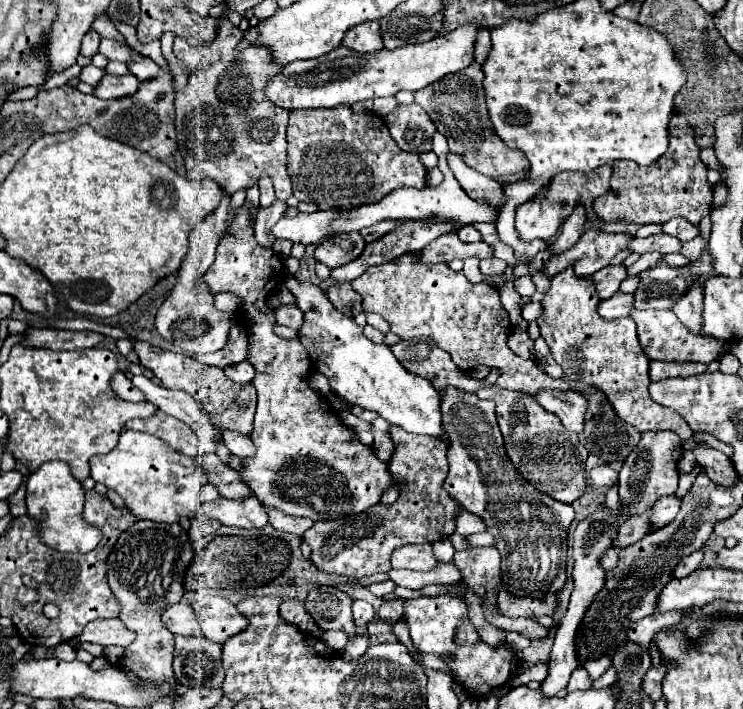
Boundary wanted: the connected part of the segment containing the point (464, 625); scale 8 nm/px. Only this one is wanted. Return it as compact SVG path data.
M462 618L458 632L456 632L456 646L472 646L476 642L480 642L480 636L478 636L474 624L470 622L470 618Z

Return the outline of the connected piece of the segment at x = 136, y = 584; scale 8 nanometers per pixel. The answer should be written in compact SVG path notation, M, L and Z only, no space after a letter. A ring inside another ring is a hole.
M140 520L132 528L120 534L110 558L108 558L108 582L114 596L122 604L120 620L126 628L136 632L136 640L124 648L106 648L106 660L122 670L136 672L142 680L150 680L156 686L172 682L172 652L174 636L160 620L162 612L180 602L184 594L184 572L194 558L194 550L188 534L180 524L156 524L152 520Z

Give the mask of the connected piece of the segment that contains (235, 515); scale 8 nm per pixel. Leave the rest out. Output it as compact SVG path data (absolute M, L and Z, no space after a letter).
M220 498L216 502L202 504L198 508L198 514L214 518L224 526L236 526L236 528L264 528L268 524L268 514L264 512L262 504L256 498L252 500Z

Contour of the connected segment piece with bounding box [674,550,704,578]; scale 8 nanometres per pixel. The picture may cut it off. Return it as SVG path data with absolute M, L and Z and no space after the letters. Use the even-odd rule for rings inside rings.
M698 550L690 556L686 556L678 566L676 566L676 572L674 572L674 578L684 578L684 576L690 576L694 570L700 568L700 562L702 562L704 554Z

